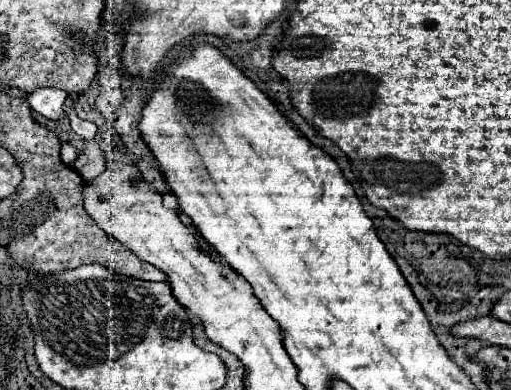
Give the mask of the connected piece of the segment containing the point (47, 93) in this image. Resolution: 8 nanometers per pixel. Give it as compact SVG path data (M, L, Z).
M41 87L29 95L29 105L35 113L43 115L45 119L59 121L65 115L63 111L65 99L67 99L65 91L55 89L55 87Z

